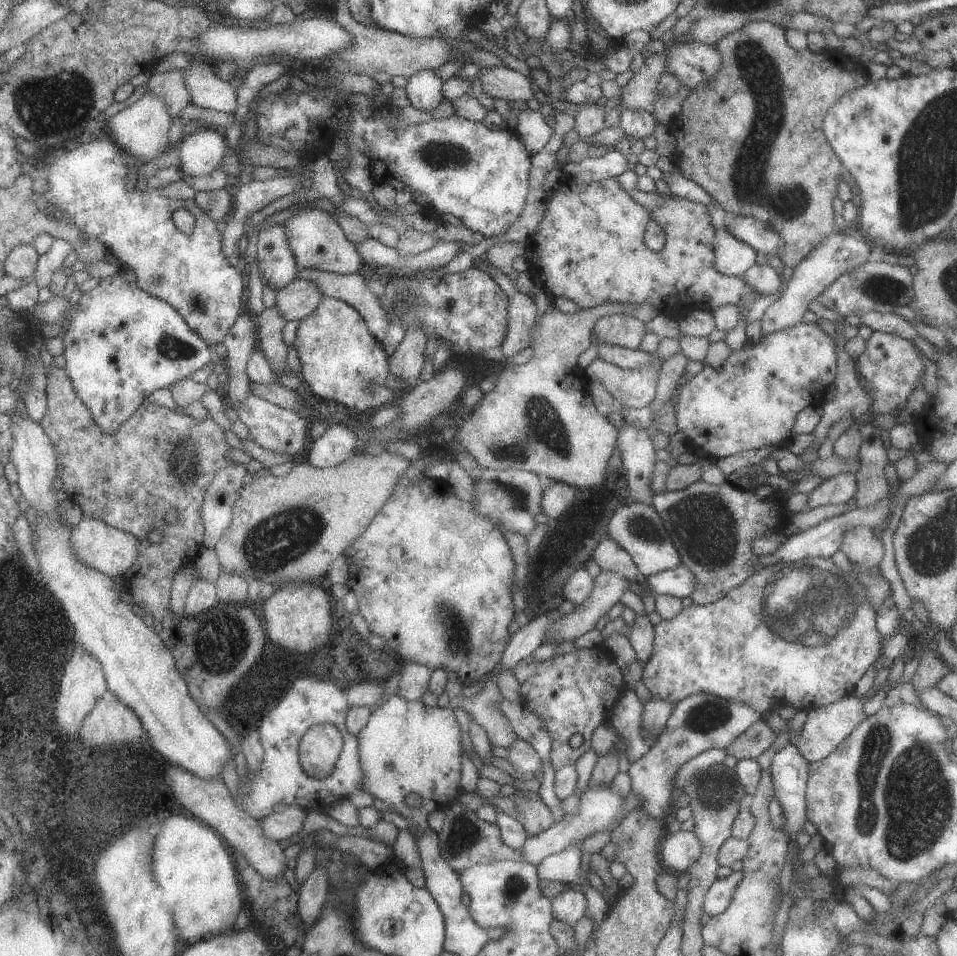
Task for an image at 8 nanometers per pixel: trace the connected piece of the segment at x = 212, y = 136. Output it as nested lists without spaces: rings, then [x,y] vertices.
[[[202,126],[194,133],[185,134],[176,144],[179,169],[196,177],[209,175],[221,164],[225,156],[227,141],[222,129]]]

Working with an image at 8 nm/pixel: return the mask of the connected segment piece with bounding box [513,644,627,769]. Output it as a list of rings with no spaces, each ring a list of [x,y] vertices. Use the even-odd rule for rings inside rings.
[[[606,644],[593,645],[590,649],[575,648],[569,654],[555,654],[540,663],[533,656],[534,654],[528,655],[520,660],[513,668],[513,675],[520,682],[520,692],[525,704],[538,715],[549,733],[549,763],[555,769],[573,765],[591,749],[592,732],[599,724],[609,722],[618,698],[627,689],[623,684],[622,673]],[[574,734],[581,734],[583,738],[582,745],[578,748],[570,745],[570,736]]]

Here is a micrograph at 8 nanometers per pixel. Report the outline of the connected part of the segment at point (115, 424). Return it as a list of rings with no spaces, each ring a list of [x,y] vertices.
[[[123,273],[115,274],[110,278],[100,279],[99,283],[91,291],[82,293],[76,304],[76,312],[69,315],[66,325],[67,331],[63,338],[63,345],[65,346],[63,354],[64,358],[66,358],[66,366],[64,369],[78,398],[81,398],[81,401],[90,409],[94,422],[96,422],[98,428],[106,434],[116,432],[124,420],[126,420],[154,390],[167,387],[172,383],[176,384],[176,382],[190,377],[193,372],[206,366],[206,364],[212,360],[217,359],[213,352],[213,347],[203,338],[200,338],[200,336],[188,326],[188,323],[173,306],[170,306],[170,304],[159,298],[151,297],[150,294],[142,290],[137,284],[131,285],[124,279]]]

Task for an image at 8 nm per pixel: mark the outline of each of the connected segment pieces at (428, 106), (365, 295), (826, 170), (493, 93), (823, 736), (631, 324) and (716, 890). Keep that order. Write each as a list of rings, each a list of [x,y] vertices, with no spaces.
[[[432,69],[414,73],[405,87],[410,104],[421,111],[434,112],[444,99],[442,83]]]
[[[300,269],[299,276],[315,282],[323,296],[334,297],[353,306],[362,315],[370,334],[379,342],[384,340],[390,321],[378,297],[370,292],[367,280],[360,273],[343,275],[333,270]]]
[[[768,21],[747,22],[738,30],[726,33],[722,38],[719,38],[714,47],[718,49],[723,58],[721,69],[708,85],[690,89],[688,96],[681,103],[681,111],[676,116],[672,116],[672,120],[668,124],[668,132],[676,140],[671,157],[672,162],[676,164],[676,170],[684,177],[696,182],[714,201],[719,202],[725,212],[754,217],[756,220],[762,221],[764,226],[777,232],[781,238],[781,247],[777,250],[777,254],[783,266],[790,266],[790,268],[795,269],[819,242],[822,242],[824,238],[836,230],[834,222],[836,218],[832,210],[832,202],[837,197],[837,186],[842,178],[842,164],[822,134],[822,118],[842,96],[868,82],[866,64],[855,62],[848,55],[844,56],[844,53],[840,54],[837,50],[825,50],[817,54],[808,48],[801,51],[793,49],[786,42],[785,29]]]
[[[505,64],[484,67],[478,72],[482,90],[492,98],[504,100],[534,100],[531,81],[520,72],[509,69]]]
[[[850,693],[826,706],[807,709],[808,716],[804,727],[795,736],[799,754],[809,762],[827,757],[846,738],[846,735],[867,717],[862,713],[864,703],[866,701],[860,701],[853,693]]]
[[[618,313],[600,317],[593,328],[598,342],[604,345],[618,345],[625,349],[639,349],[646,334],[645,322],[629,313]]]
[[[732,871],[726,878],[716,879],[703,900],[703,909],[712,917],[727,909],[732,902],[734,891],[743,878],[742,871]]]

